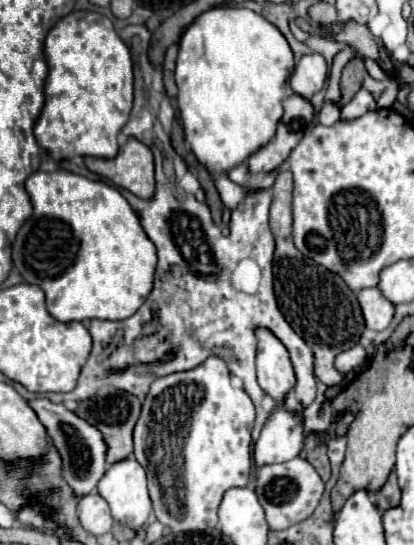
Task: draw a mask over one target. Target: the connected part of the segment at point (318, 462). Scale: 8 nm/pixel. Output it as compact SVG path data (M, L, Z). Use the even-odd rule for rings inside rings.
M312 433L306 437L306 443L304 443L308 463L312 463L312 467L324 481L330 479L330 463L326 457L326 443L328 443L326 433Z

